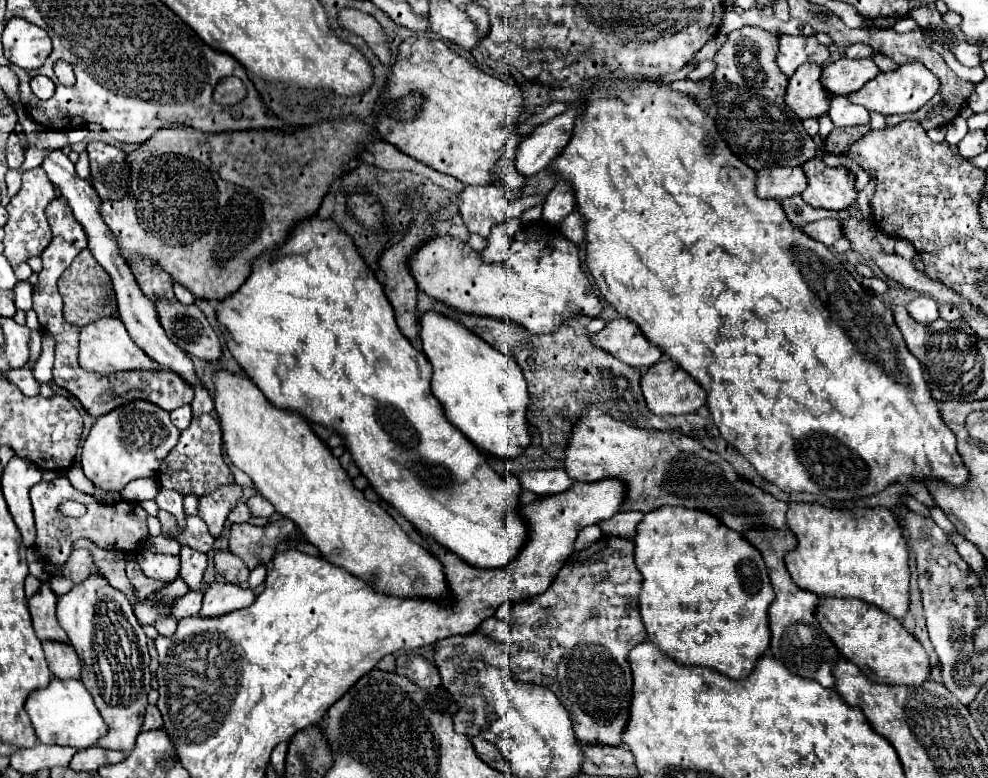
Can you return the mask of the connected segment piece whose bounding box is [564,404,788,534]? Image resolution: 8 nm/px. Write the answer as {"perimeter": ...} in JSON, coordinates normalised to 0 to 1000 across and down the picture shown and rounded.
{"perimeter":[[[595,519],[587,527],[587,537],[579,550],[573,573],[573,607],[579,617],[601,620],[626,614],[634,620],[636,640],[630,658],[648,656],[652,661],[672,650],[694,650],[713,656],[745,684],[755,684],[763,676],[796,679],[798,648],[753,617],[729,584],[711,576],[711,571],[688,555],[650,553],[636,548]]]}

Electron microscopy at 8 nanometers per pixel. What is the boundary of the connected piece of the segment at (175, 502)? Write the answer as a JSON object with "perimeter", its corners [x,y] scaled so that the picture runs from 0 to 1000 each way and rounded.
{"perimeter":[[[162,630],[158,638],[158,648],[162,656],[172,658],[174,663],[178,663],[182,681],[187,677],[187,661],[185,654],[185,639],[180,632],[174,630]]]}

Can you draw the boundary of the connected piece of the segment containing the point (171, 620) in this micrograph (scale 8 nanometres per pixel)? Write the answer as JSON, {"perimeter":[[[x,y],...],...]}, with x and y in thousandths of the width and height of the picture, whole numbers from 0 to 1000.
{"perimeter":[[[176,792],[160,794],[160,797],[156,799],[156,807],[158,807],[160,815],[164,815],[164,817],[174,817],[174,812],[178,812],[178,794],[176,794]]]}

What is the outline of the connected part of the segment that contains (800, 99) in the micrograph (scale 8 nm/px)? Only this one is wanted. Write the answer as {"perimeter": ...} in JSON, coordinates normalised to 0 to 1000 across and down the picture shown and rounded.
{"perimeter":[[[814,82],[798,103],[796,134],[812,154],[830,152],[840,141],[842,121],[830,111],[830,90],[830,82]]]}

